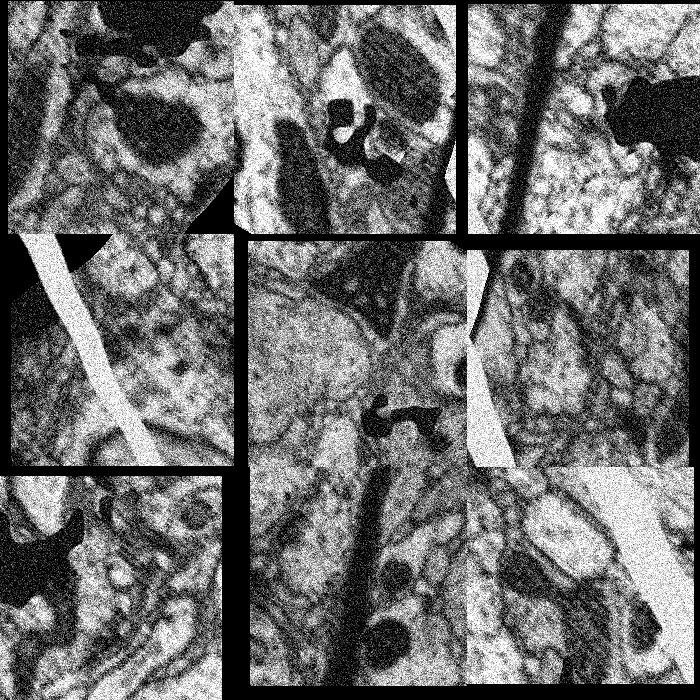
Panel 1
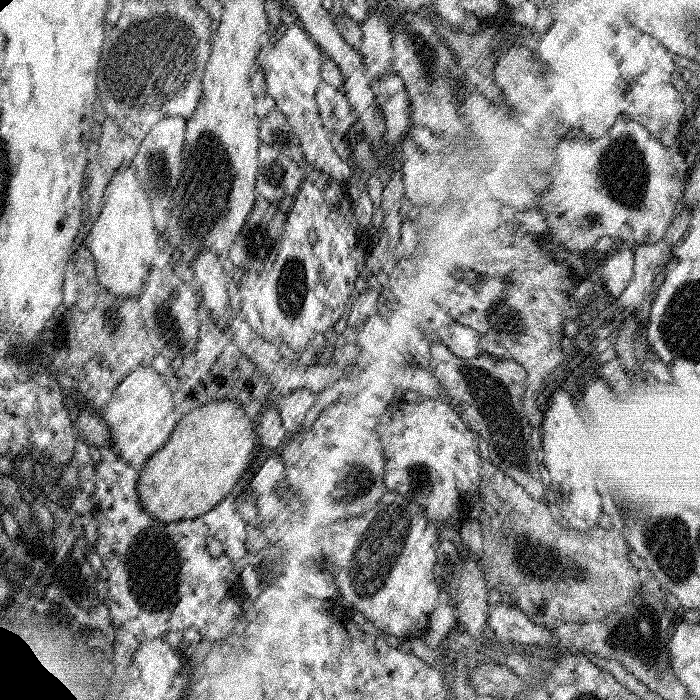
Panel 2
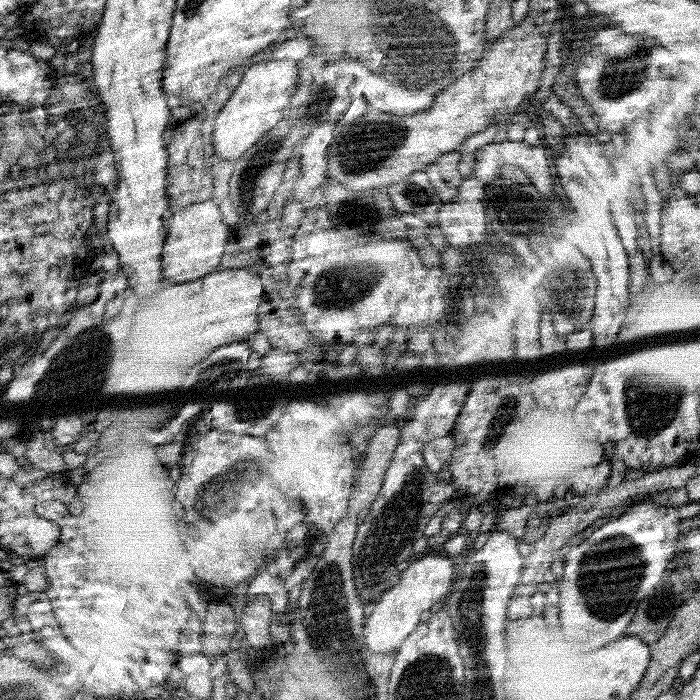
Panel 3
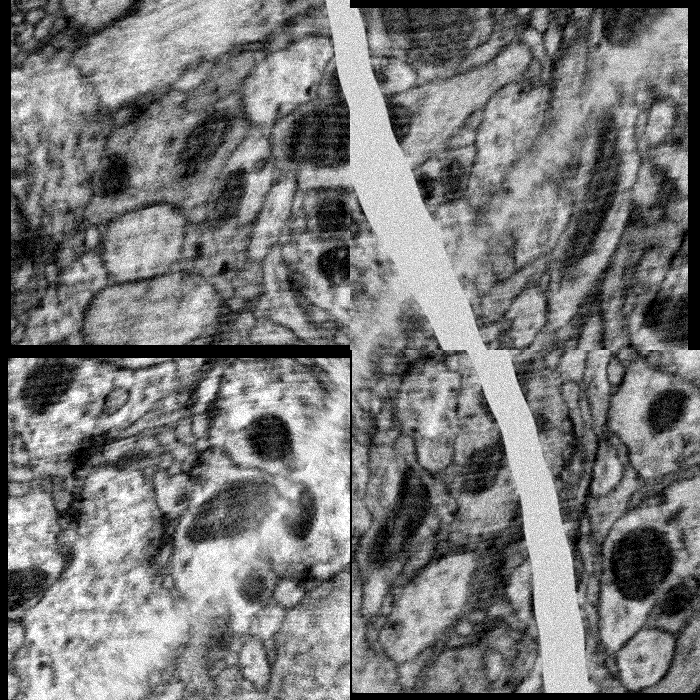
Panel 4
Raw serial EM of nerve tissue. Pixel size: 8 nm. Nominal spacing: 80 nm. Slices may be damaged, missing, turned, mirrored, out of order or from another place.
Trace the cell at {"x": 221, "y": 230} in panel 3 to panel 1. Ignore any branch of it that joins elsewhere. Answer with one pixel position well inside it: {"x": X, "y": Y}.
{"x": 574, "y": 542}

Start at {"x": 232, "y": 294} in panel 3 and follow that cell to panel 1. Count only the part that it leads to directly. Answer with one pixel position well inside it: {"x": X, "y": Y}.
{"x": 661, "y": 476}

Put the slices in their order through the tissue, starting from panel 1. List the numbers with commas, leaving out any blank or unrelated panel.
1, 4, 2, 3

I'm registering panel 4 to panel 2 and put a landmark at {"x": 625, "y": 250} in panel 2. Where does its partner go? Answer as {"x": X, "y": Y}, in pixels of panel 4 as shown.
{"x": 621, "y": 461}

